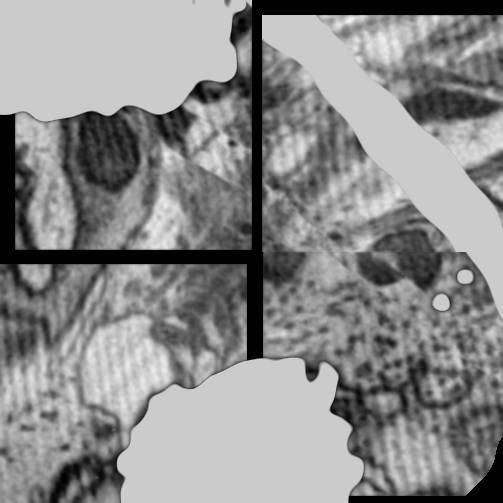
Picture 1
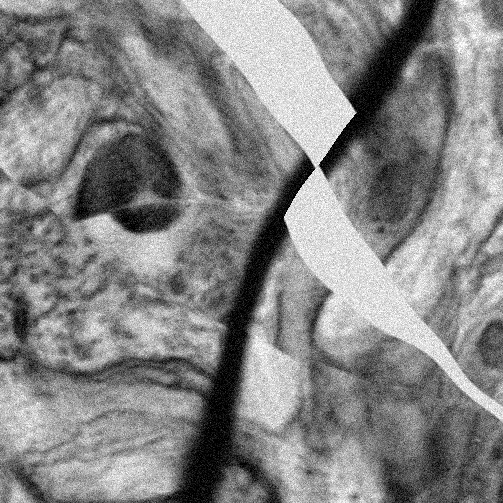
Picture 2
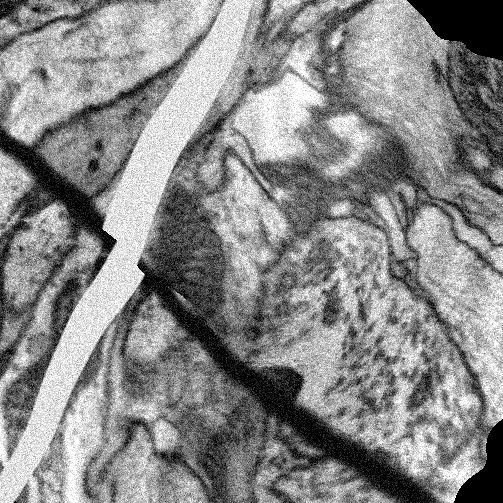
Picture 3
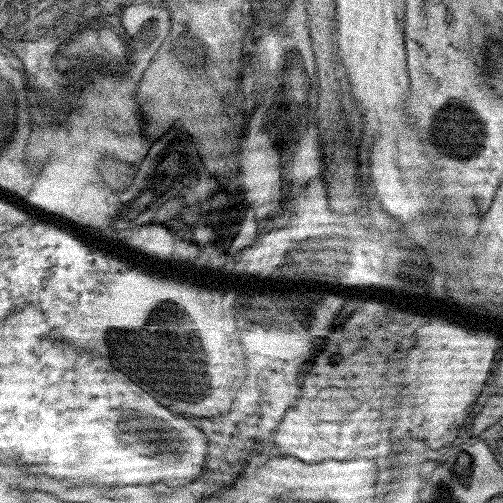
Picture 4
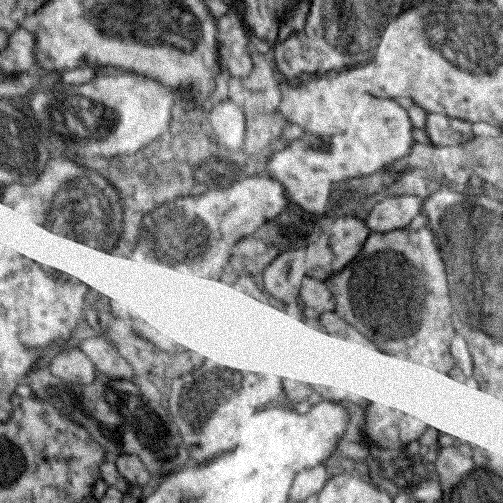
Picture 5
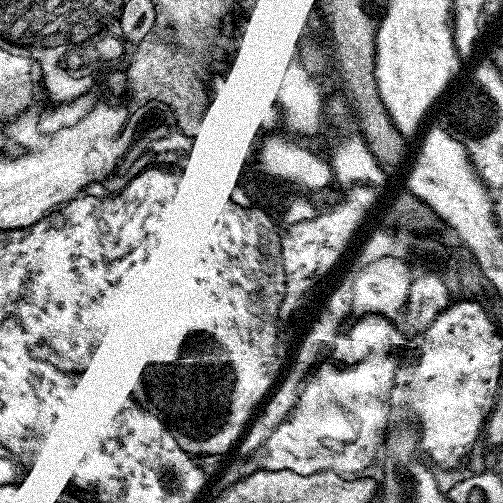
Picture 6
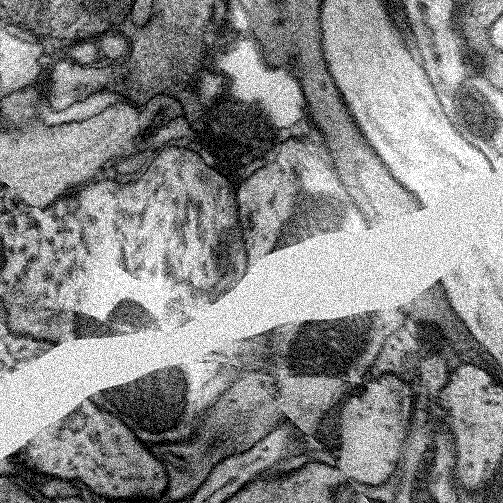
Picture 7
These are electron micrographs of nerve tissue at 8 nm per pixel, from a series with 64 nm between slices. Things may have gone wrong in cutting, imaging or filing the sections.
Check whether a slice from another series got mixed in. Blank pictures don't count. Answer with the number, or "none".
5

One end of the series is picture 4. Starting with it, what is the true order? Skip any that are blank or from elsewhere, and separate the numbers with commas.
4, 6, 7, 3, 2, 1

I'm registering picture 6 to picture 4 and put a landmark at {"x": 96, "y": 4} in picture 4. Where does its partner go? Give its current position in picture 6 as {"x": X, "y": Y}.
{"x": 102, "y": 8}

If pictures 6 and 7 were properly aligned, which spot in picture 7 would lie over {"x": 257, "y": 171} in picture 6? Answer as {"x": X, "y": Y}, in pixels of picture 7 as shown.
{"x": 221, "y": 133}

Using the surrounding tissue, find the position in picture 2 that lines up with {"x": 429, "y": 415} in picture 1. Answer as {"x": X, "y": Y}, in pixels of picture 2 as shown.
{"x": 0, "y": 370}

